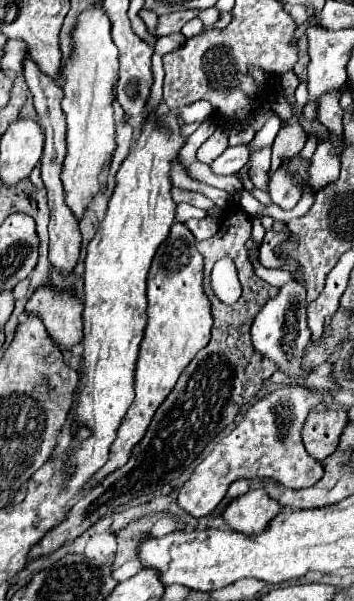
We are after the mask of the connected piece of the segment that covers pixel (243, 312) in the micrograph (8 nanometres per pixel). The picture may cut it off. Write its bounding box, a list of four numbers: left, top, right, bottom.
[31,205,279,559]

